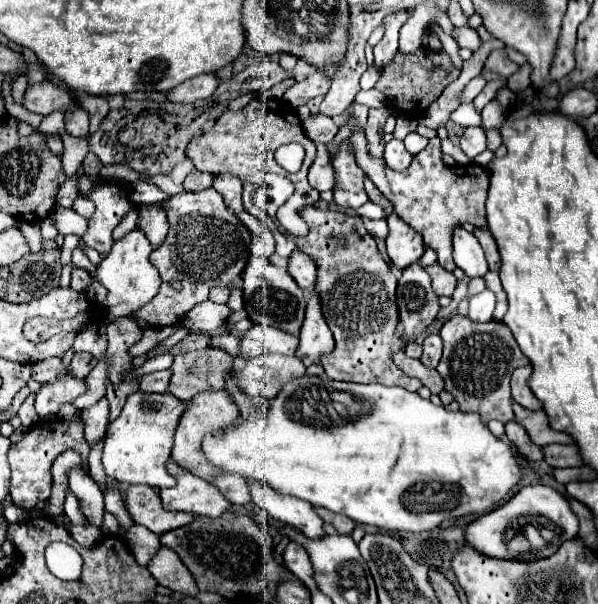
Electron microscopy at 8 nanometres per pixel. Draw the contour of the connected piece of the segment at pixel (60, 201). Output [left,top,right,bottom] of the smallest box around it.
[56,167,84,207]

